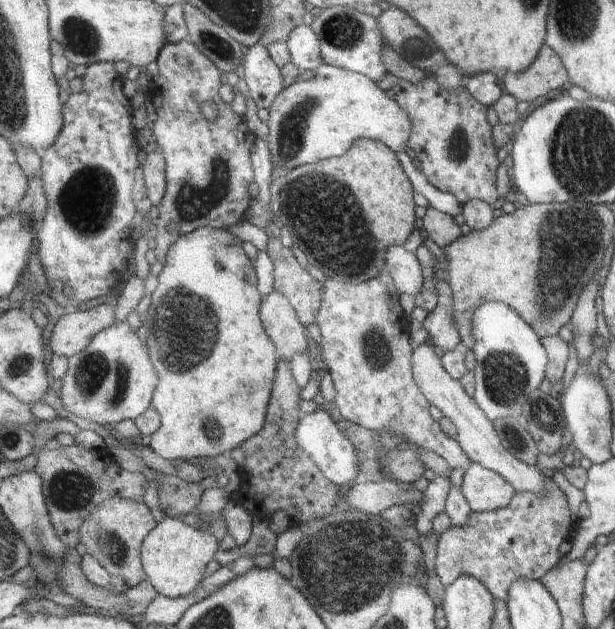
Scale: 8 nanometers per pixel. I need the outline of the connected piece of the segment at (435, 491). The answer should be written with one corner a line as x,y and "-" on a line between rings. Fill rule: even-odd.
436,475
424,490
424,499
415,508
415,526
420,536
430,532
433,518
444,512
449,491
450,482
441,475

